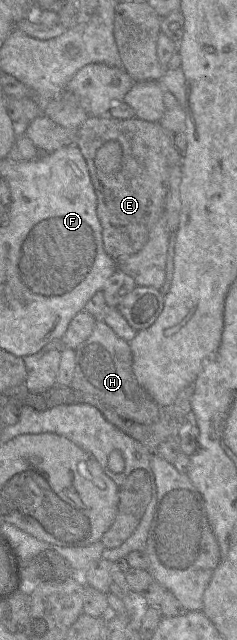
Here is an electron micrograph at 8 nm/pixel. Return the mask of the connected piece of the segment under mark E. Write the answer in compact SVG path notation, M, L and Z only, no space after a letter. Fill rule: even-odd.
M108 115L90 116L76 130L74 144L86 162L96 195L104 250L113 259L138 252L145 245L153 225L163 216L170 170L182 163L182 154L174 144L173 135L159 123L136 117L118 120ZM110 141L120 145L122 161L120 169L107 176L97 171L95 156L99 148Z

